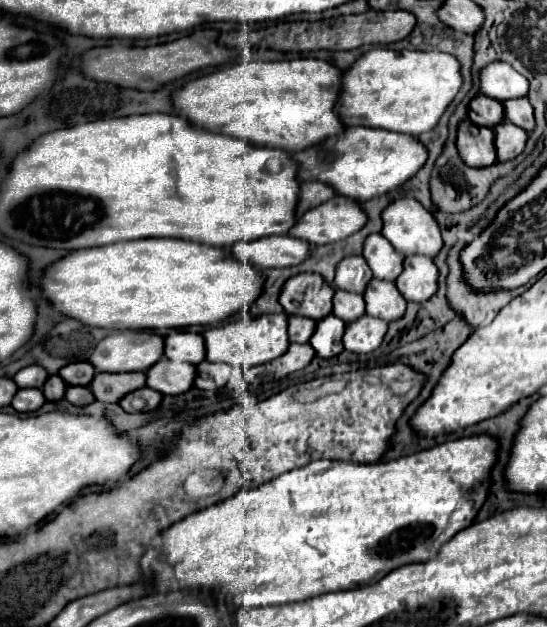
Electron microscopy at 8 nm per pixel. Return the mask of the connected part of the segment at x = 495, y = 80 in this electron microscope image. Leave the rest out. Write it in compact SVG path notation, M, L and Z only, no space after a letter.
M494 62L482 70L482 94L496 100L526 98L530 82L506 62Z

